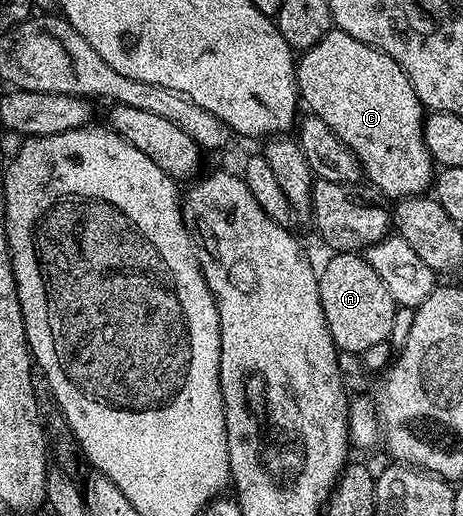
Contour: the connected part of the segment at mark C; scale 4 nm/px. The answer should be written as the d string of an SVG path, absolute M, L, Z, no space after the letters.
M332 28L316 45L302 50L295 67L295 82L299 85L302 104L306 108L308 105L307 109L324 120L337 139L355 153L366 180L371 180L384 193L384 198L418 197L432 188L437 166L429 155L429 147L425 147L425 110L417 91L413 91L413 83L409 83L405 71L389 55Z

